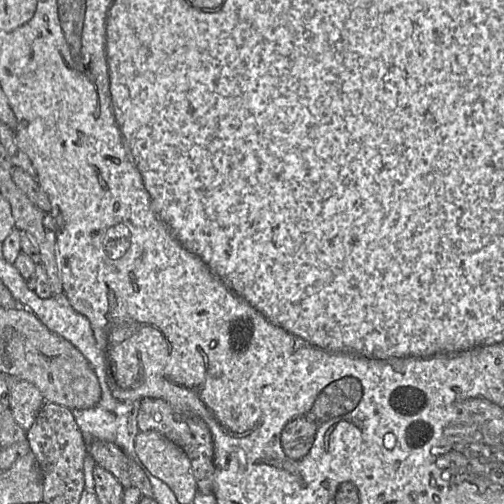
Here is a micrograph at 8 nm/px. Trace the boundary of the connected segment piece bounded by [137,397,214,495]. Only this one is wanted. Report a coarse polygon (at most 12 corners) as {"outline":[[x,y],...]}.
{"outline":[[141,399],[140,431],[181,447],[198,491],[212,494],[213,439],[202,419]]}

